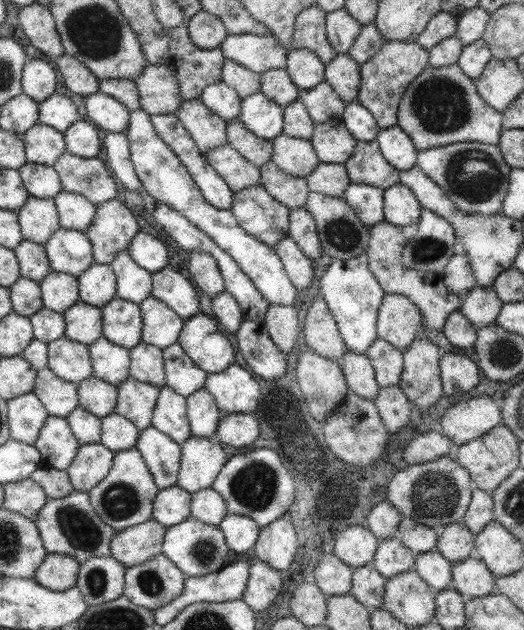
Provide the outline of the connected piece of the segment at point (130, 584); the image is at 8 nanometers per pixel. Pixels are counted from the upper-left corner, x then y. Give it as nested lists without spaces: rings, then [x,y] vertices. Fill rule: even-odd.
[[[161,554],[154,560],[129,567],[124,595],[135,605],[155,612],[184,593],[187,576],[171,559]]]

